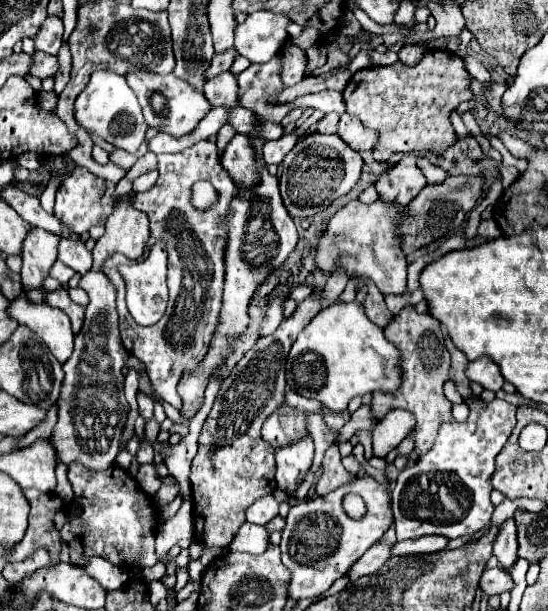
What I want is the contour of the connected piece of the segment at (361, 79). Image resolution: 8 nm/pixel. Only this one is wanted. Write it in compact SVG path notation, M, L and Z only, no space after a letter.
M430 50L422 62L414 68L396 62L392 66L372 66L356 72L350 82L346 84L342 96L346 102L346 112L356 116L366 128L378 132L378 142L372 148L372 156L376 162L390 162L392 154L410 154L410 152L444 152L446 148L454 146L458 136L452 128L450 114L458 108L460 102L468 102L474 98L470 90L472 76L466 72L466 66L460 56L454 52Z

